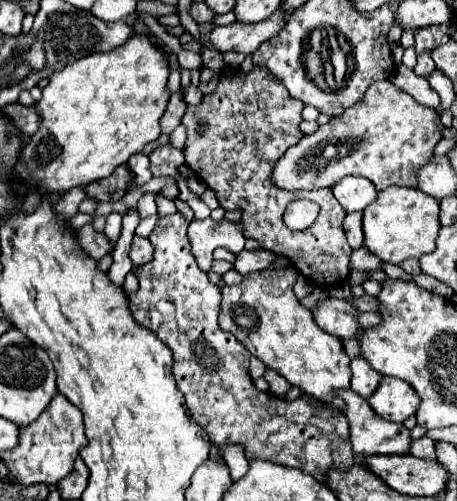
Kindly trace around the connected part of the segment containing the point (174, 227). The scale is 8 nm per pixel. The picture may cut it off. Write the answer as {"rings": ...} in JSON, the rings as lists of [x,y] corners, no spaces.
{"rings":[[[182,212],[170,214],[160,218],[152,234],[148,236],[154,244],[154,260],[140,266],[136,270],[136,276],[140,280],[138,292],[130,294],[132,314],[138,322],[144,322],[144,326],[152,328],[158,338],[172,350],[172,372],[176,376],[176,384],[180,392],[186,398],[186,406],[190,410],[190,416],[206,430],[210,436],[210,442],[216,446],[222,444],[244,444],[248,458],[260,458],[260,460],[272,460],[278,464],[288,464],[292,468],[298,468],[306,474],[316,476],[316,480],[324,482],[326,472],[330,468],[346,470],[354,464],[352,444],[350,444],[350,432],[346,416],[336,408],[314,408],[304,398],[298,398],[294,402],[280,400],[276,396],[270,396],[266,392],[258,392],[252,384],[252,378],[248,374],[248,350],[240,346],[240,342],[220,330],[218,326],[218,308],[220,308],[220,286],[212,284],[208,280],[208,274],[198,270],[198,264],[191,253],[186,228],[188,220]]]}

